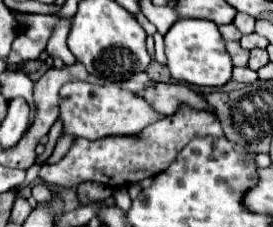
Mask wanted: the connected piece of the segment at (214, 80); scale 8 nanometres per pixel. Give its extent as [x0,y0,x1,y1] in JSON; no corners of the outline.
[164,18,232,86]

